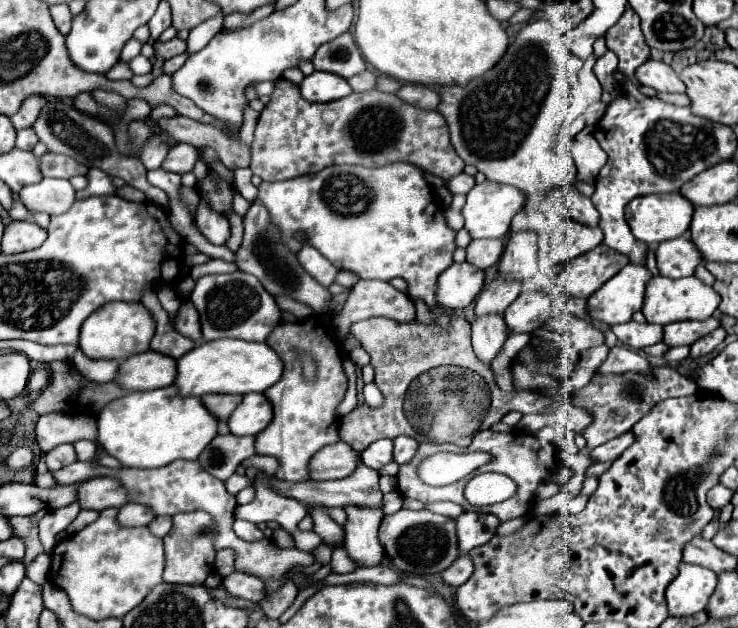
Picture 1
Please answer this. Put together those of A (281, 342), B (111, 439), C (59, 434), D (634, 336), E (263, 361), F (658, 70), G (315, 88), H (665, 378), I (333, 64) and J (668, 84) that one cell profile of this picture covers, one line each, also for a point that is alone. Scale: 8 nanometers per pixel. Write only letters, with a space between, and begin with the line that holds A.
A
B
C
D
E
F J
G
H
I

